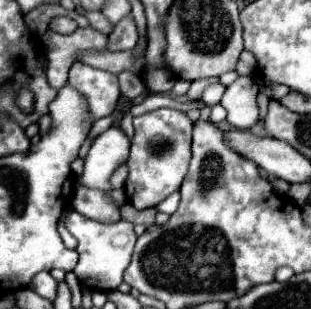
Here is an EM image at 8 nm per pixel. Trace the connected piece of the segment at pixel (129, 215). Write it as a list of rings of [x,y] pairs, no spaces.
[[[124,204],[120,208],[122,220],[130,222],[130,224],[142,224],[146,228],[154,226],[154,216],[156,216],[156,208],[148,208],[148,210],[134,210],[130,204]]]

